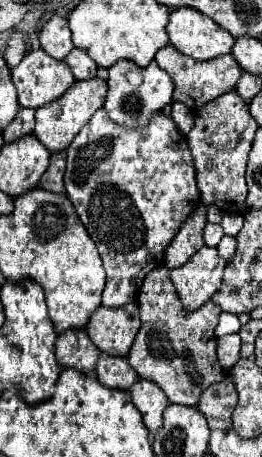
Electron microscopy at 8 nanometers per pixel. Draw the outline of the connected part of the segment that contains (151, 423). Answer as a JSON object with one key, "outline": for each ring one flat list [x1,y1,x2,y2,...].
{"outline":[[139,379,129,389,129,393,133,397,133,405,143,415,145,427,151,433,157,433,157,429,163,425,163,411,169,405,169,399,165,397,165,393,161,389,157,389,157,385,153,381,147,381,147,379]]}

